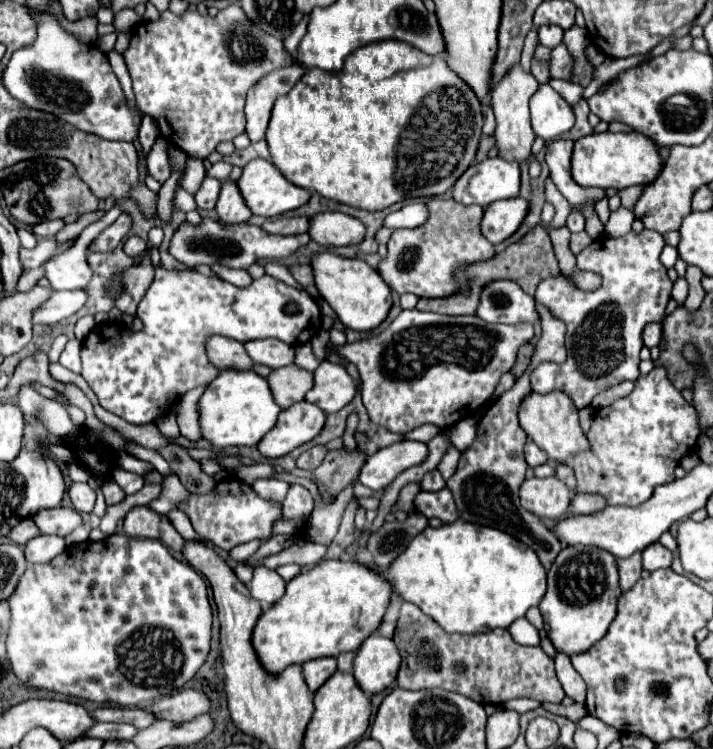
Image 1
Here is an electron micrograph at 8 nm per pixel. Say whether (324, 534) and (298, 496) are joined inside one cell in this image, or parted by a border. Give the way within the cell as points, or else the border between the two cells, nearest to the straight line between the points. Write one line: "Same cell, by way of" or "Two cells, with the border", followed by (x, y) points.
Two cells, with the border (293, 483), (304, 485), (305, 487), (307, 487), (307, 489), (313, 496), (313, 512), (310, 516), (310, 519), (307, 521)

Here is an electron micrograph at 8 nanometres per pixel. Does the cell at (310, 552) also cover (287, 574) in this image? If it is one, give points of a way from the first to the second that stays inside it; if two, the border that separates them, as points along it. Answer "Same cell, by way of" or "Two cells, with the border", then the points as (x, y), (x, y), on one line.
Two cells, with the border (276, 569), (278, 566), (283, 566), (289, 563), (300, 564), (300, 566), (303, 566), (303, 569)

